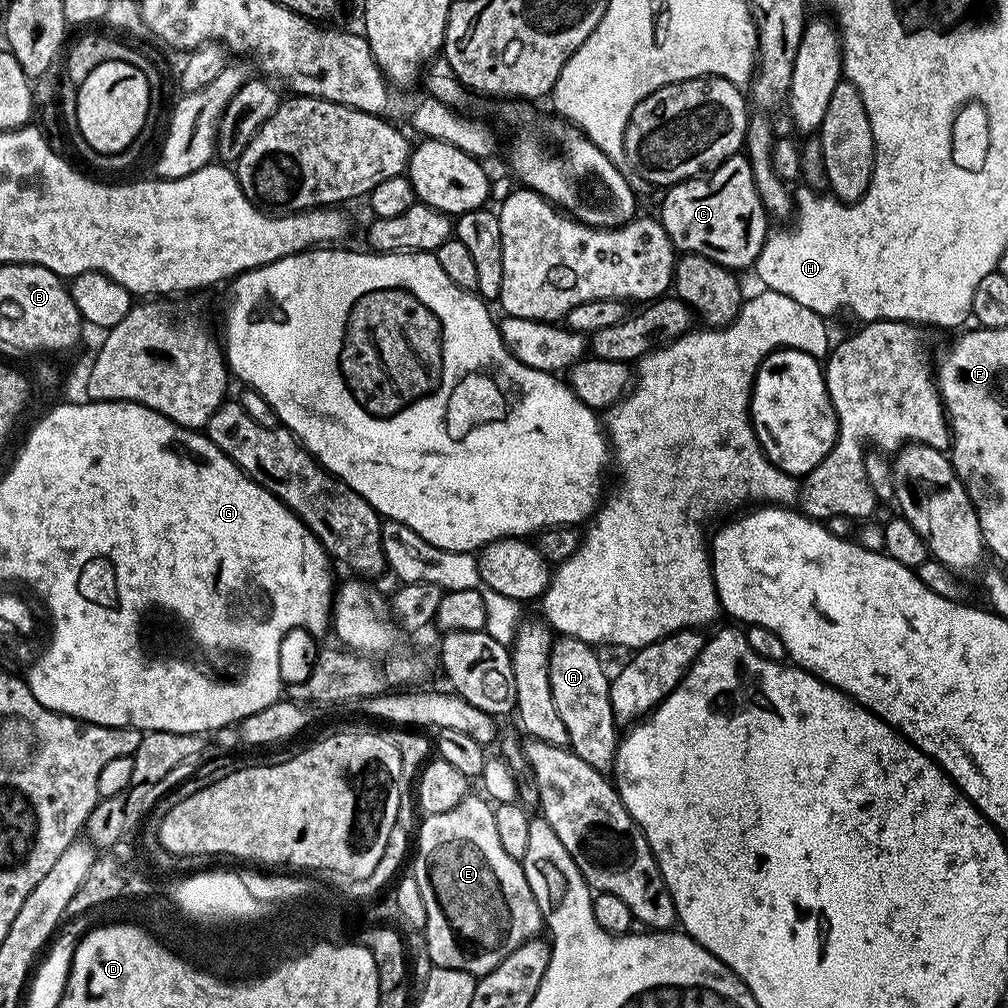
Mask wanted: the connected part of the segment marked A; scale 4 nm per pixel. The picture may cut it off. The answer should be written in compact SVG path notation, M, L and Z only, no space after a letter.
M570 636L557 637L552 644L550 654L550 694L554 694L554 706L558 709L558 714L562 718L562 723L566 726L566 734L568 735L567 747L572 749L574 754L578 754L578 758L582 758L582 762L586 762L586 766L594 766L594 770L608 774L612 772L612 764L616 761L616 747L620 744L621 737L616 736L618 725L614 718L614 710L610 706L610 676L604 673L604 668L599 656L595 653L595 647L591 644L582 642L581 639L572 638Z

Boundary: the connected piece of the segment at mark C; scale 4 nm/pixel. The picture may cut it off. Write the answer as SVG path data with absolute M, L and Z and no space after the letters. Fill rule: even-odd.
M734 155L707 174L680 180L665 192L658 219L677 253L710 258L733 270L755 265L770 231L770 217L754 186L747 155Z

